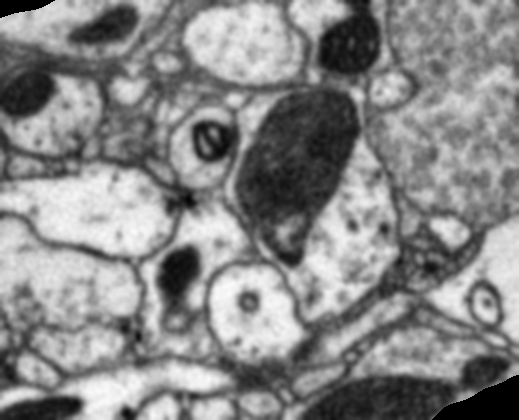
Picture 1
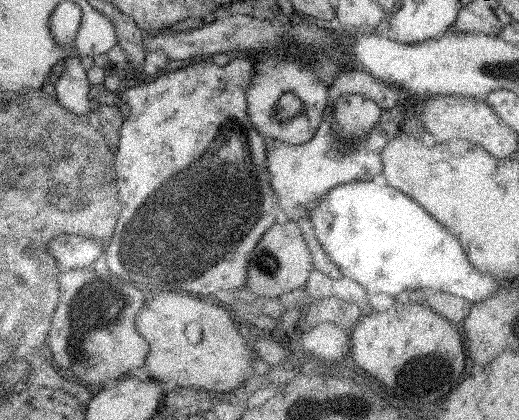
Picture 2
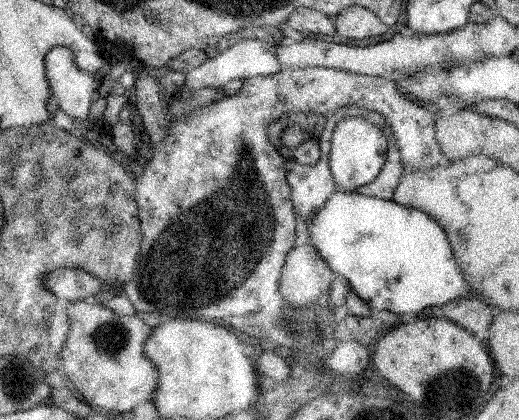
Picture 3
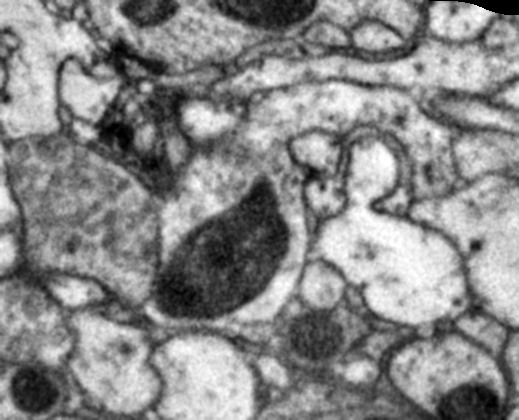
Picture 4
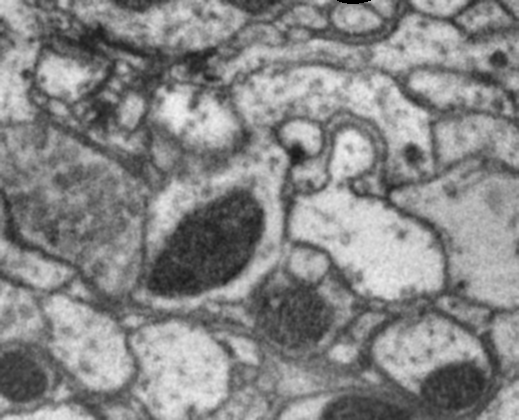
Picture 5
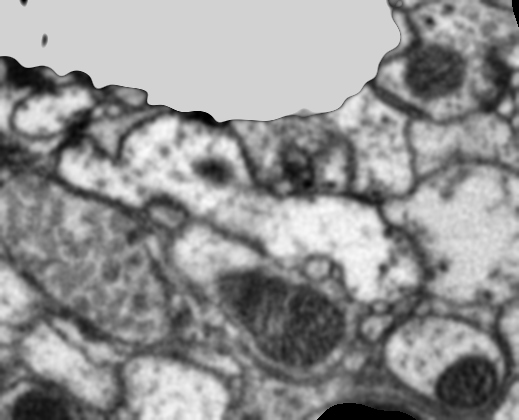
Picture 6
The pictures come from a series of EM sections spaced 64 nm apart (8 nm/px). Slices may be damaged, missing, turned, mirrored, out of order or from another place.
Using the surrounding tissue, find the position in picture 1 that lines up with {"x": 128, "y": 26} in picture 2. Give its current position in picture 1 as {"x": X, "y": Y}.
{"x": 425, "y": 318}

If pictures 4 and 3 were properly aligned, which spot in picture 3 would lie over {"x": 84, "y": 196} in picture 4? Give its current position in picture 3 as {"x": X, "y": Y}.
{"x": 68, "y": 184}

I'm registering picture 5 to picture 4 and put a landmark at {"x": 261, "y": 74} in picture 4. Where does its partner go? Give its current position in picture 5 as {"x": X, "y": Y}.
{"x": 240, "y": 57}

